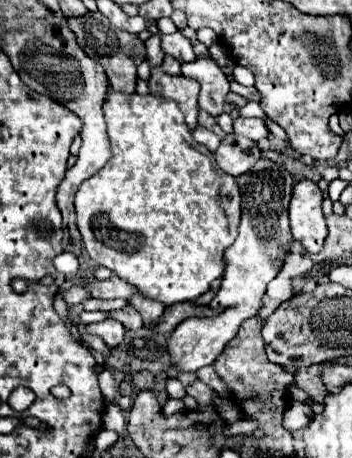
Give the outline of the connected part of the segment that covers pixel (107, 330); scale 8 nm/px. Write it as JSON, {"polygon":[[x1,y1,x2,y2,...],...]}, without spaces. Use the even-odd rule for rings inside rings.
{"polygon":[[105,319,101,323,91,323,89,331,93,331,95,335,99,335,109,347,117,347,123,341,123,337,125,337,123,323,115,321,115,319]]}

